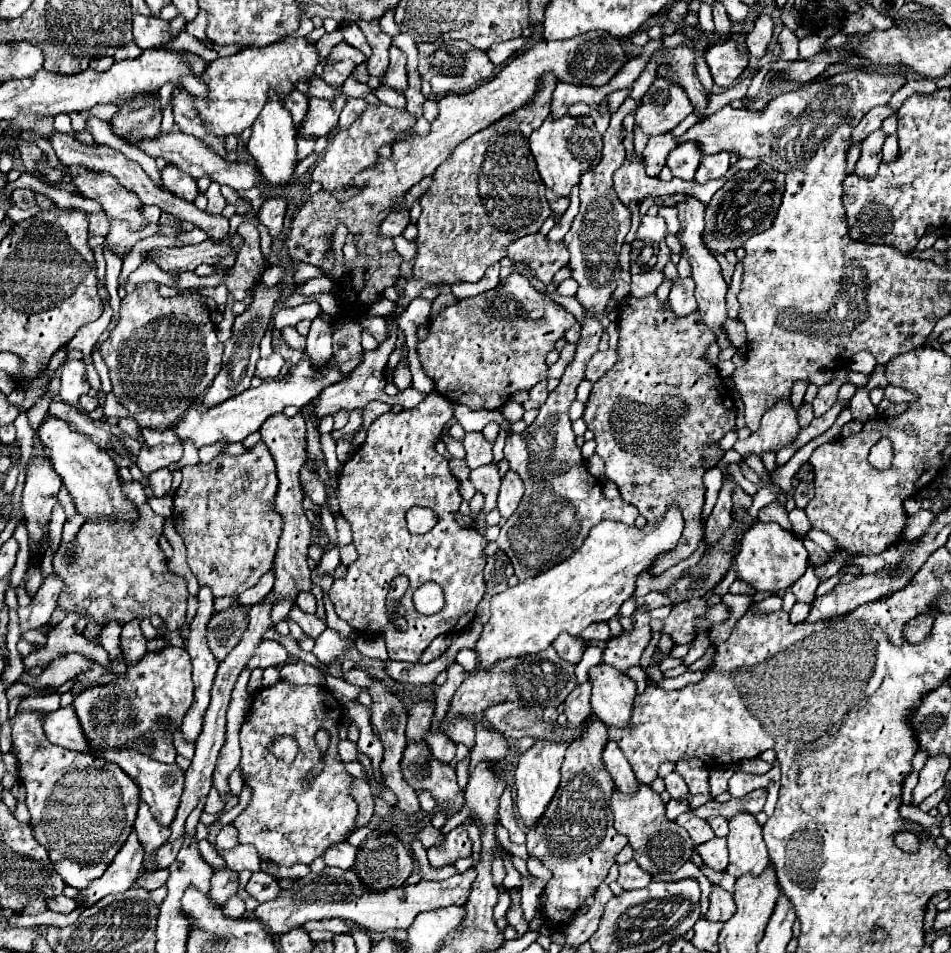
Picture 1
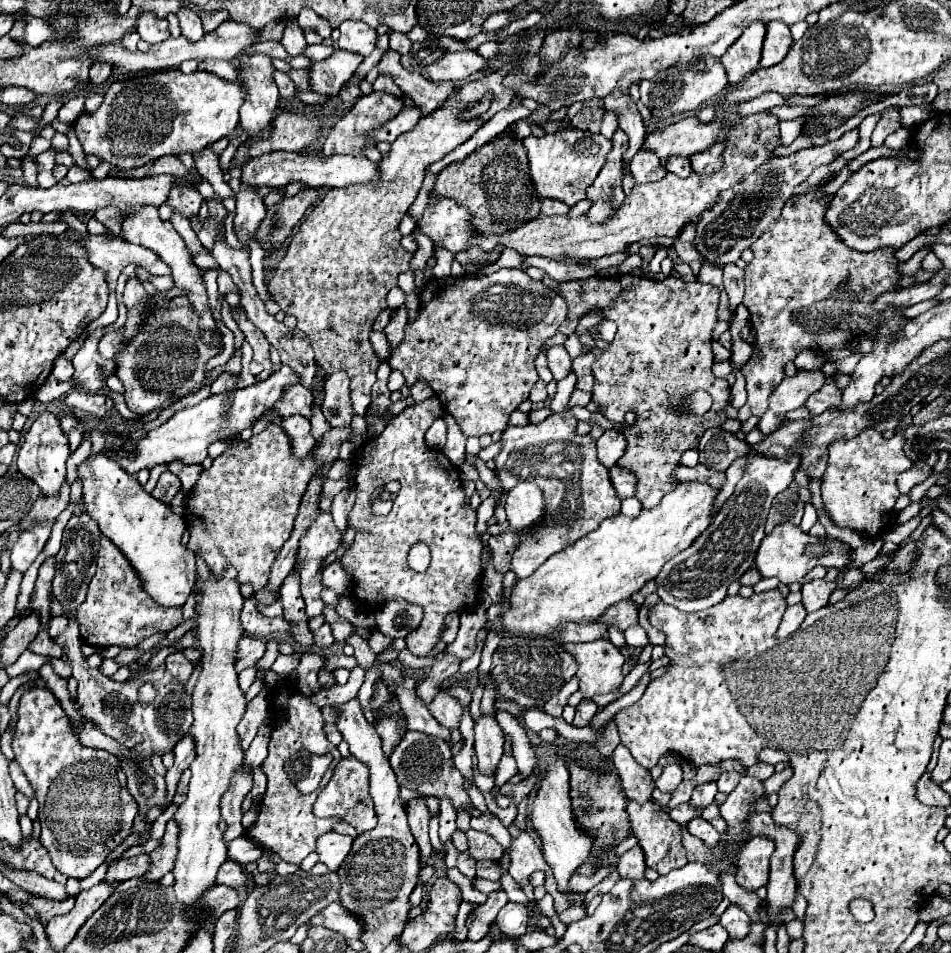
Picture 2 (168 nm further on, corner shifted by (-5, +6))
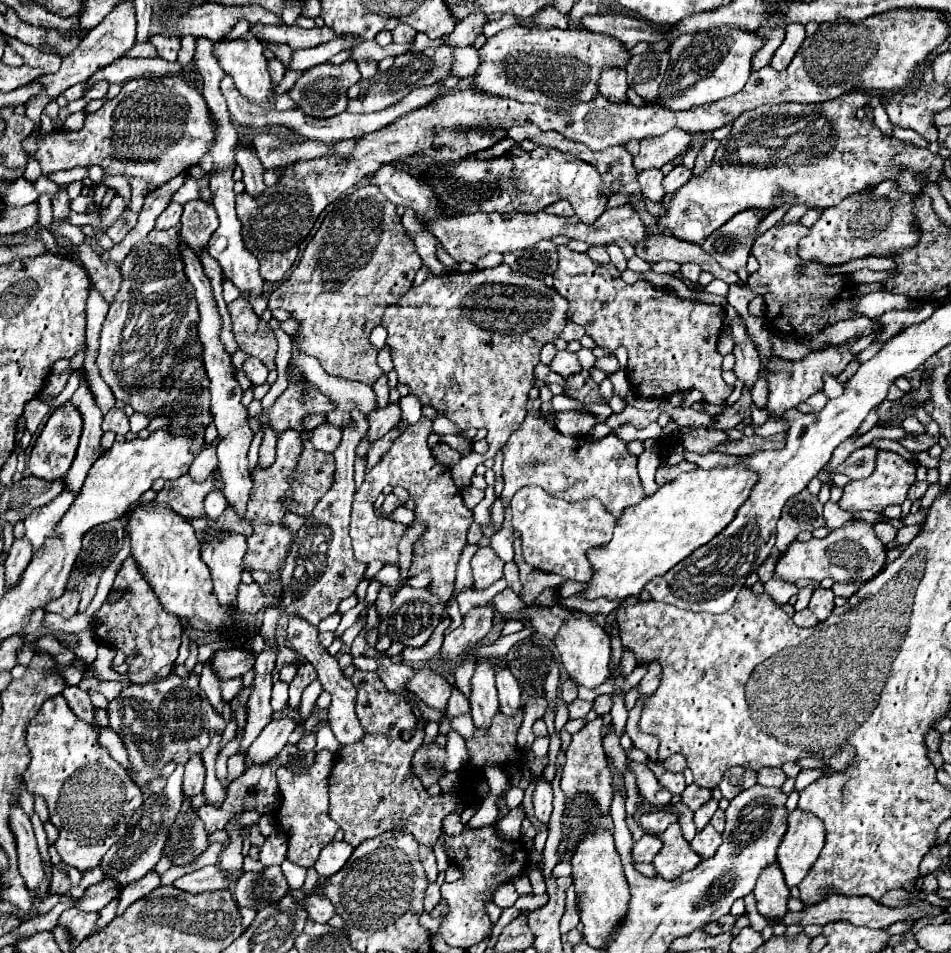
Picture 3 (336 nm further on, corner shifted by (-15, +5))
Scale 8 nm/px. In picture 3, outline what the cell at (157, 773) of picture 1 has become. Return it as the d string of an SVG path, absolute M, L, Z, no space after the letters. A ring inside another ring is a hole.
M200 755L188 759L188 797L202 793L204 787L204 763Z

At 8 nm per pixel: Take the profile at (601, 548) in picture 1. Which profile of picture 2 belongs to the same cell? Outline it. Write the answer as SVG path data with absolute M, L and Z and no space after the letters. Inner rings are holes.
M680 482L674 492L668 492L658 506L642 510L638 518L626 518L624 514L606 518L596 530L586 534L582 540L576 540L566 550L550 556L532 576L518 580L510 594L510 608L502 614L502 628L506 634L522 632L534 636L552 636L560 634L560 626L566 622L592 624L596 622L610 606L620 600L628 600L638 592L650 578L656 578L662 566L688 548L710 524L710 510L718 490L710 488L706 482Z

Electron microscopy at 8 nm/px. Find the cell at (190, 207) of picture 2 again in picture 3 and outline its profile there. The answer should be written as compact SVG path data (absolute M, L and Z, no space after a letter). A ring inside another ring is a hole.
M202 199L184 205L180 235L196 255L200 255L200 251L206 249L216 229L218 229L218 217L212 205L204 203Z

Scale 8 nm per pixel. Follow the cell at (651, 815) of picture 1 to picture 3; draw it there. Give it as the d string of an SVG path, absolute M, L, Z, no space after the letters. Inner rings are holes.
M672 823L662 835L660 839L664 841L662 851L654 857L652 865L656 867L656 873L666 879L666 881L674 881L678 879L682 873L692 871L702 857L698 853L694 853L690 849L690 843L682 837L680 825Z

